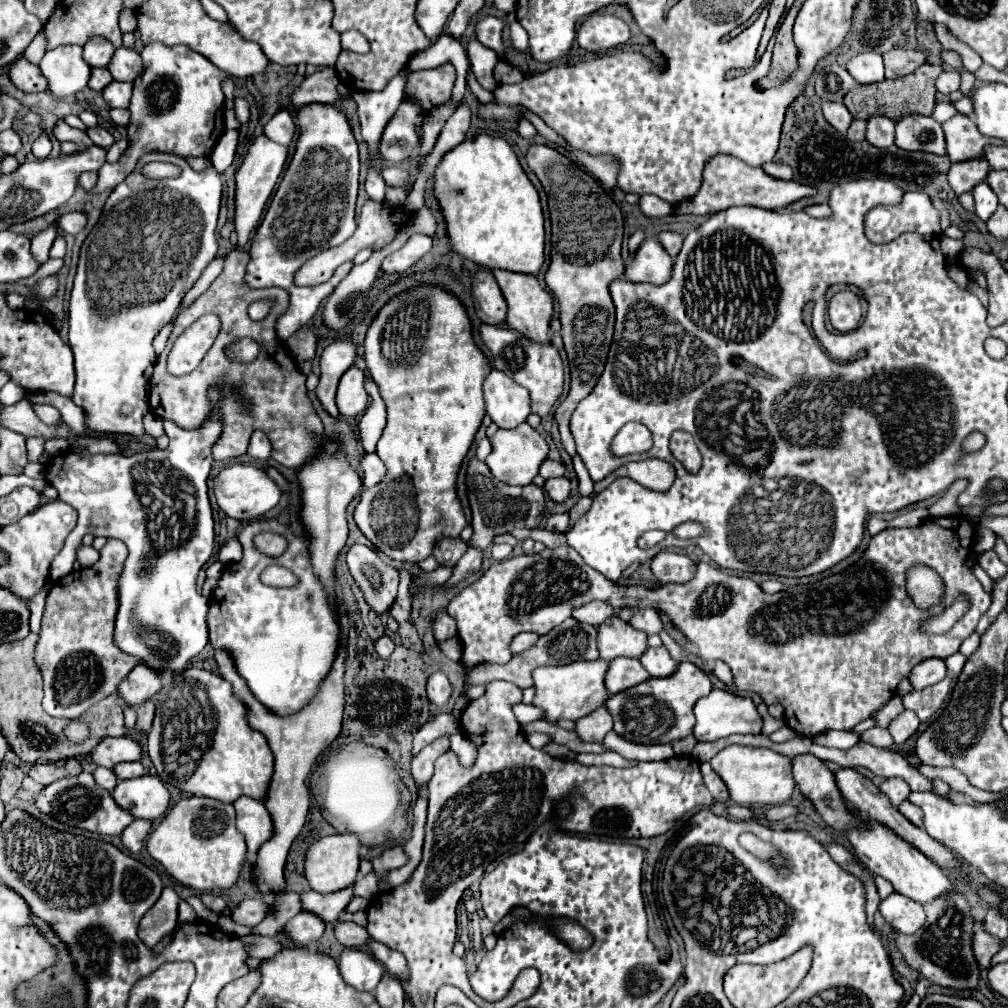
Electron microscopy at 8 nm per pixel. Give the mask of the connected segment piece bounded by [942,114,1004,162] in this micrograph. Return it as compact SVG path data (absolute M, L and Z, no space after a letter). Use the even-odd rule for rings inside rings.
M964 114L952 116L948 122L942 124L946 134L946 146L948 146L948 158L950 162L964 162L972 158L982 158L984 148L988 144L1001 146L1004 142L998 138L984 136L974 120Z

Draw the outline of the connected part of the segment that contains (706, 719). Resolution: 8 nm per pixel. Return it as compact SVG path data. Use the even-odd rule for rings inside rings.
M714 688L708 696L696 702L694 714L696 714L696 726L694 726L696 740L718 740L730 734L760 734L762 730L762 718L756 712L756 704L752 702L752 698L736 696L718 688Z

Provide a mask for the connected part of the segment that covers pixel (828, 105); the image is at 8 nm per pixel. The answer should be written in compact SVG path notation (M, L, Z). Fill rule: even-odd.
M822 102L822 112L824 118L840 132L846 134L846 130L850 128L850 122L854 120L852 114L848 112L848 108L842 102Z

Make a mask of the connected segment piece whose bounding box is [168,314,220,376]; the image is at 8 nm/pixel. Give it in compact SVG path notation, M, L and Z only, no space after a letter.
M212 314L198 318L186 332L176 338L174 348L168 354L168 372L174 376L192 372L212 346L218 330L220 322L216 322Z

